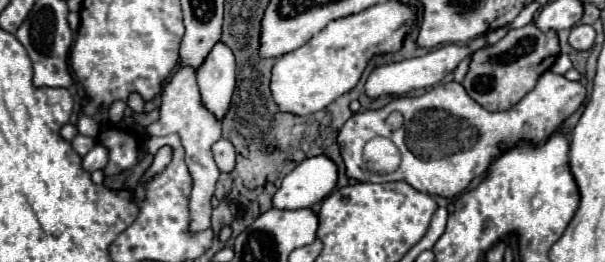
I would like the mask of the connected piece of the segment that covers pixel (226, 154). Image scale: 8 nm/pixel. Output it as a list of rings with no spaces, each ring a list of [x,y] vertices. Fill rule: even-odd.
[[[221,138],[213,144],[213,158],[215,164],[219,166],[221,172],[231,172],[235,168],[235,150],[233,144],[229,144],[229,140]]]

